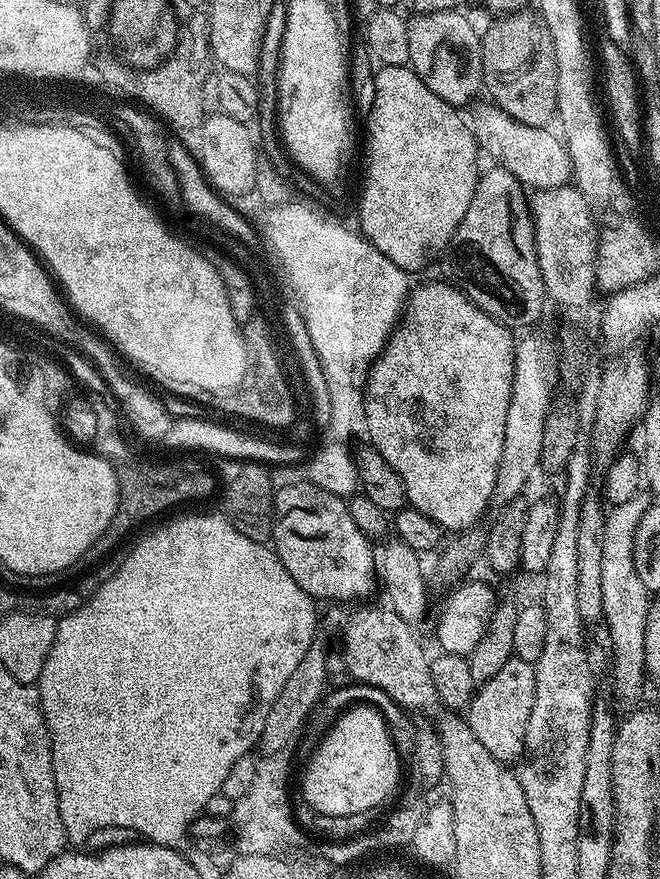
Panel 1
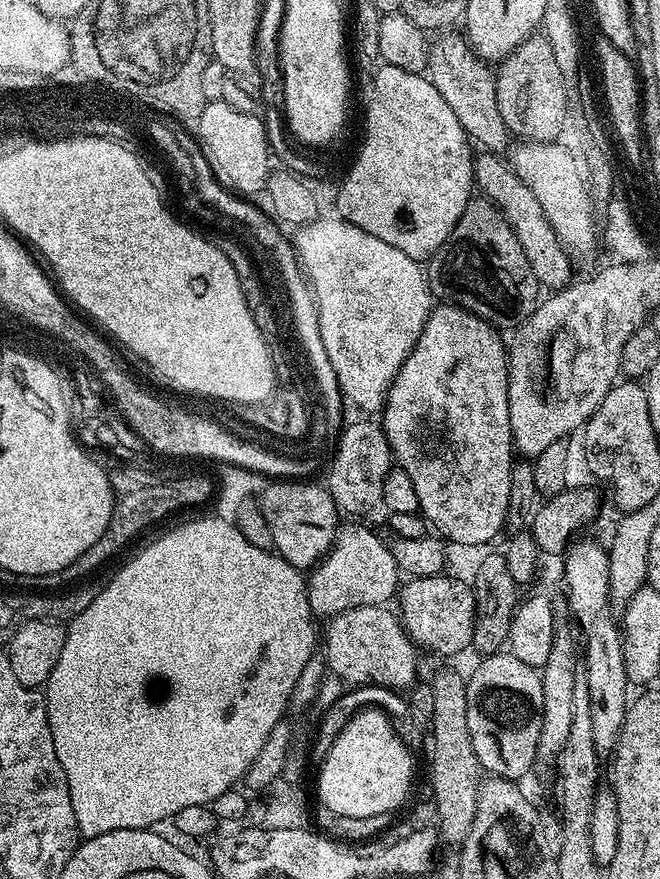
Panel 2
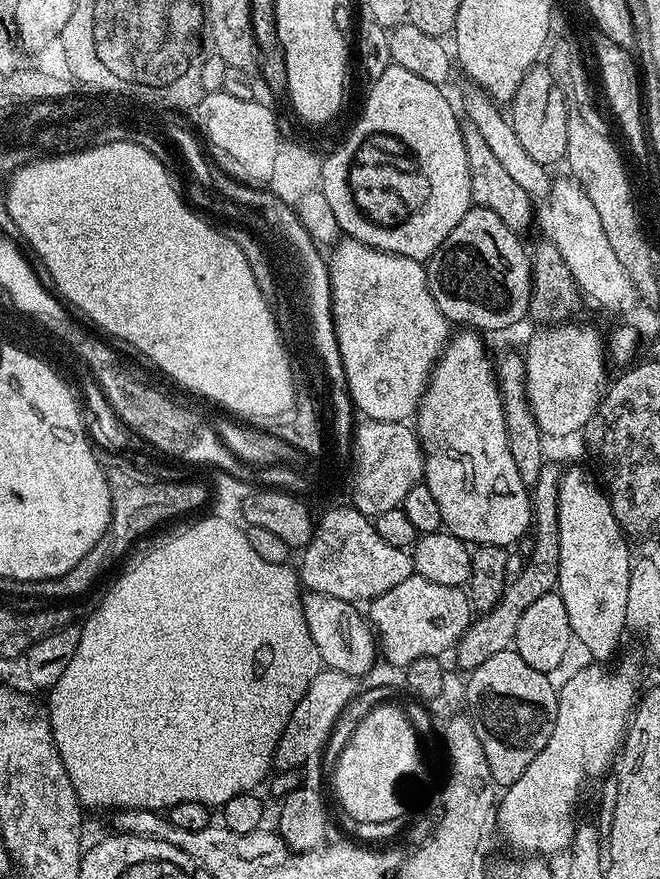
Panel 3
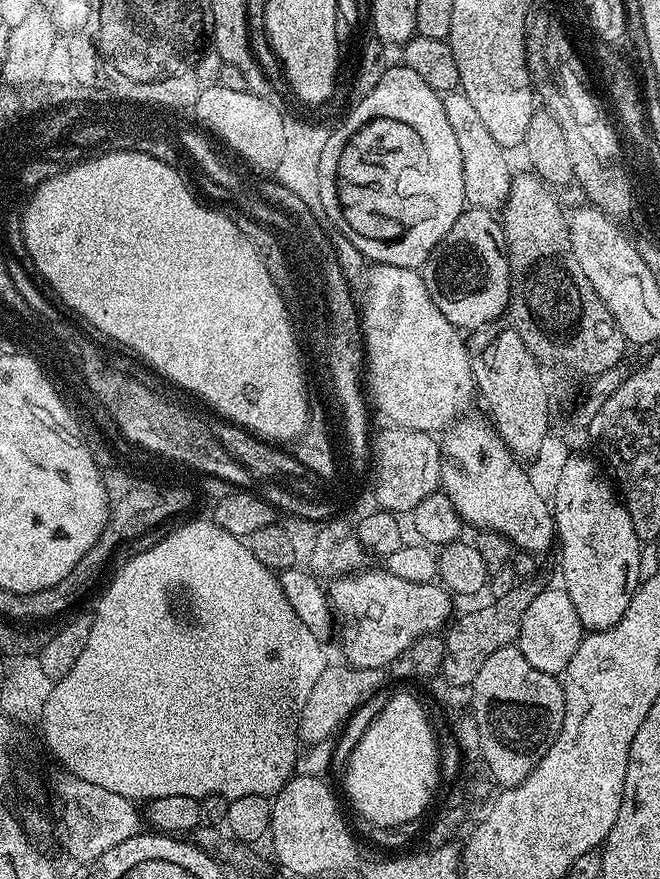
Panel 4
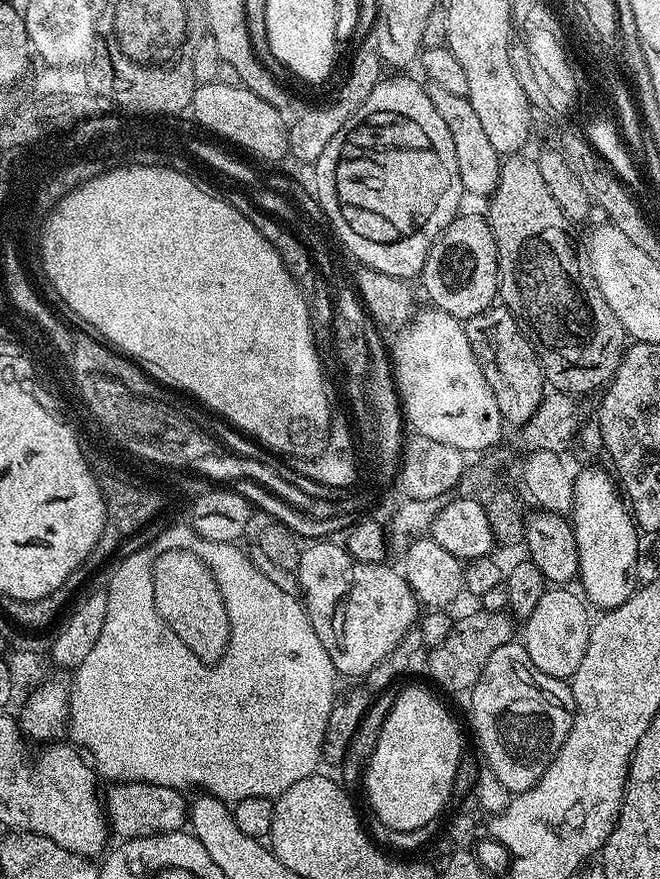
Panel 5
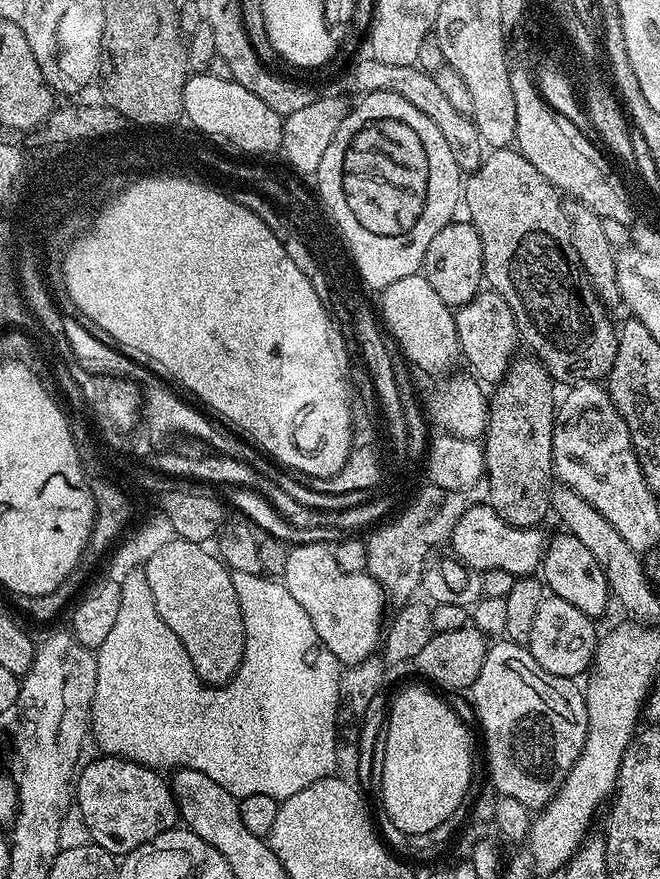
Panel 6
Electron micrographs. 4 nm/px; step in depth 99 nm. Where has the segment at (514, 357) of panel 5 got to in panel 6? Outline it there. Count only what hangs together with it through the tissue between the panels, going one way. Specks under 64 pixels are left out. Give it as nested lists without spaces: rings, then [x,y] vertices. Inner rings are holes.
[[[481,290],[470,302],[459,305],[454,315],[460,350],[463,359],[468,359],[469,366],[473,368],[471,371],[484,382],[503,380],[518,352],[516,319],[510,306],[506,306],[506,298],[491,290]]]

